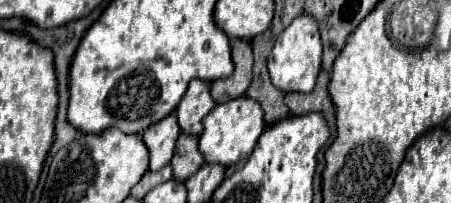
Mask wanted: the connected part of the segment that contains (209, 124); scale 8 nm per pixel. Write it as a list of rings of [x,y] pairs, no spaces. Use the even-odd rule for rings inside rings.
[[[239,97],[227,103],[219,103],[213,107],[213,111],[203,121],[205,129],[199,137],[199,149],[203,151],[203,157],[207,163],[219,163],[219,165],[235,165],[243,163],[257,147],[257,141],[261,133],[265,131],[265,119],[261,113],[261,105],[249,97]]]

